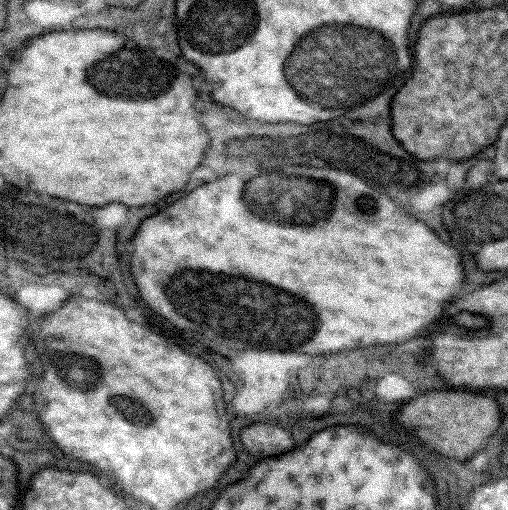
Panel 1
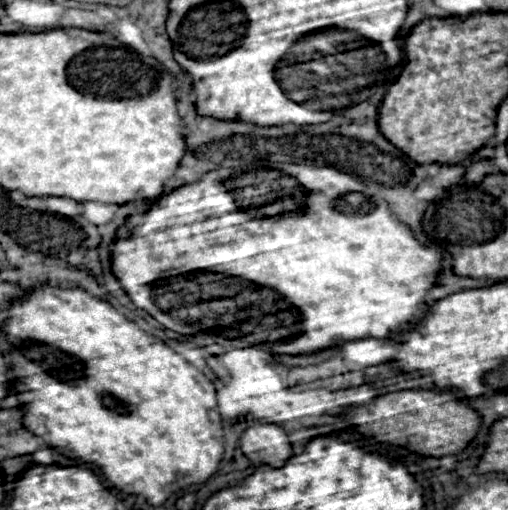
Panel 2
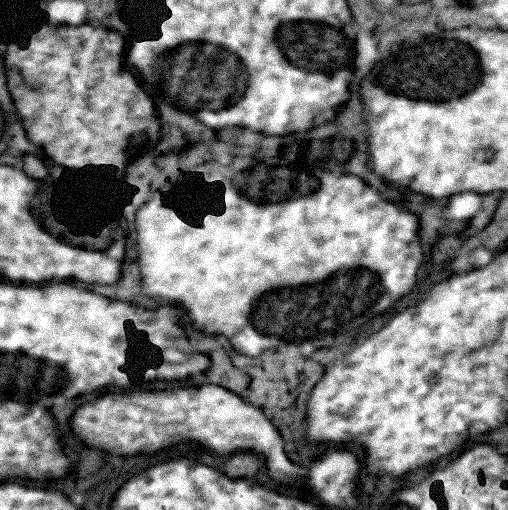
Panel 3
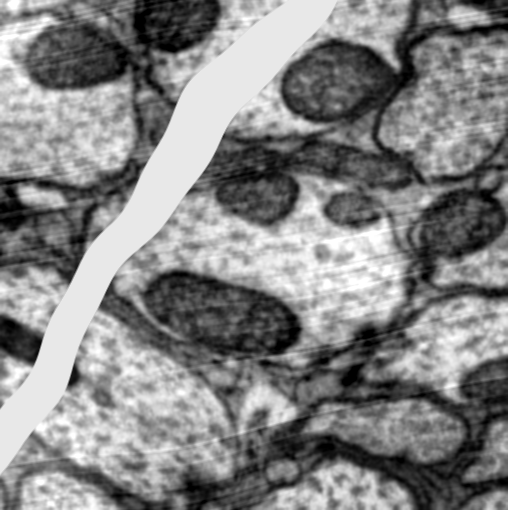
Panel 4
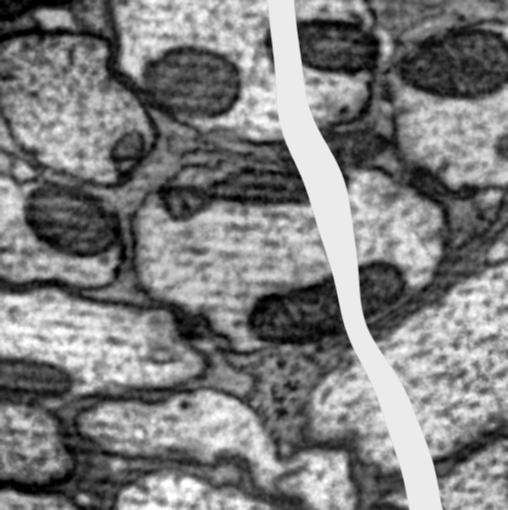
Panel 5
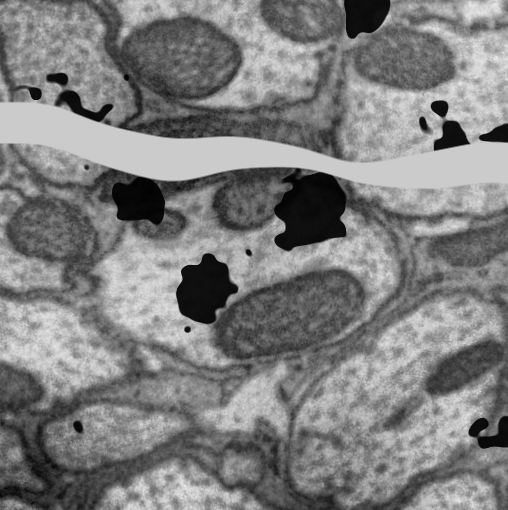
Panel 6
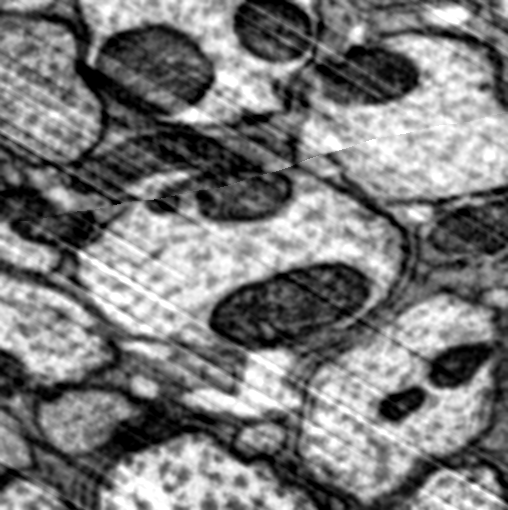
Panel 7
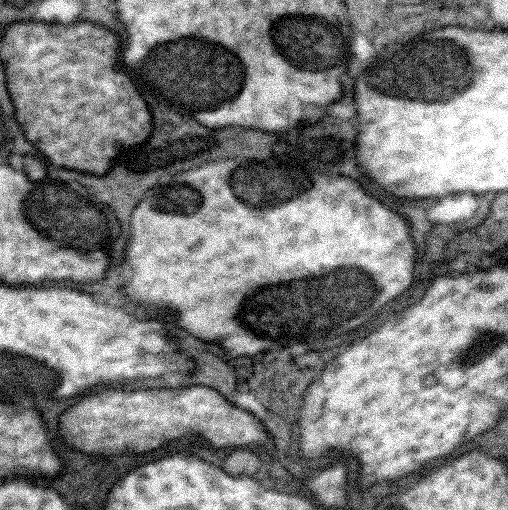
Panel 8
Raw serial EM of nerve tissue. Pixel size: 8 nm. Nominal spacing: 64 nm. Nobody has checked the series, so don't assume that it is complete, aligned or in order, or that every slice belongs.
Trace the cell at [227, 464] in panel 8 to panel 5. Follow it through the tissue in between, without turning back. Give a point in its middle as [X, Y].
[228, 473]

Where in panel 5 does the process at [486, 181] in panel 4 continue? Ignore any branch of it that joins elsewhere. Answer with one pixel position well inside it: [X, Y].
[22, 171]

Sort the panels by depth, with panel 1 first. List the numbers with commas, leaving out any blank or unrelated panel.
1, 7, 2, 6, 4, 8, 3, 5

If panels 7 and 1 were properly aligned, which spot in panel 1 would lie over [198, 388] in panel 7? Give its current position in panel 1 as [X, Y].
[327, 391]

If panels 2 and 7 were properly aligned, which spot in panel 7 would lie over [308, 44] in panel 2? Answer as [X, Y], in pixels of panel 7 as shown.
[181, 47]

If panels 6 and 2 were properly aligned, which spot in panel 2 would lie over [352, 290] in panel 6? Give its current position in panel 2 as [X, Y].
[155, 283]

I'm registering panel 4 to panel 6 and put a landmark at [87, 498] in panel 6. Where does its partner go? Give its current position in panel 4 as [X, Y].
[429, 491]

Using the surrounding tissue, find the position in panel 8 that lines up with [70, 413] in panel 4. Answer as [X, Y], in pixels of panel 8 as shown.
[453, 401]

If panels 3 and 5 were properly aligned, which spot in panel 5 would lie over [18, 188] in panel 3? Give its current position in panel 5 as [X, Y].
[5, 192]

